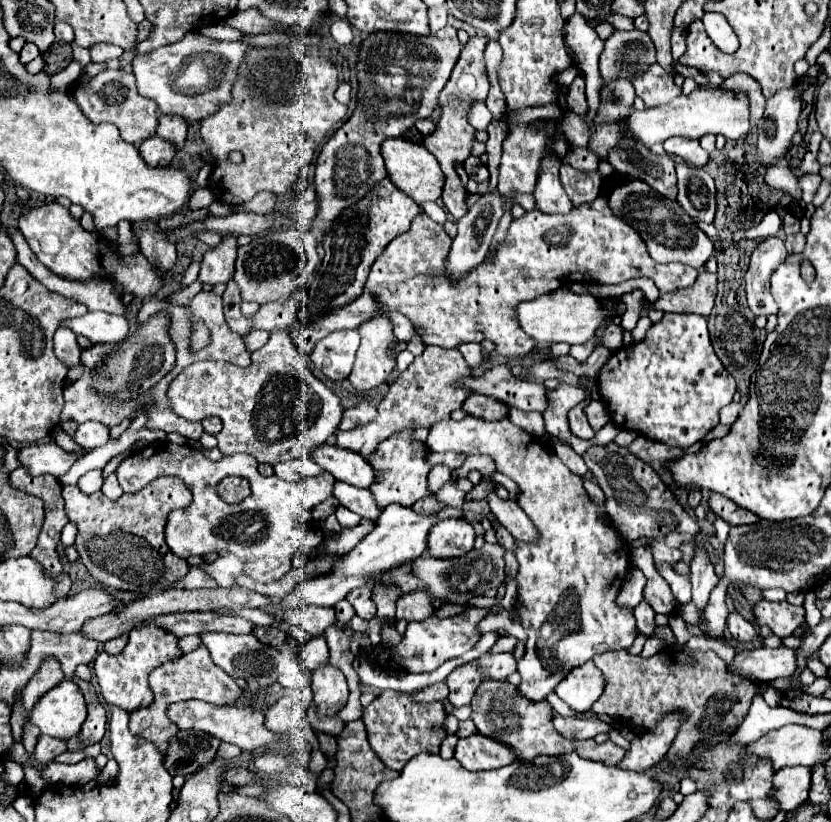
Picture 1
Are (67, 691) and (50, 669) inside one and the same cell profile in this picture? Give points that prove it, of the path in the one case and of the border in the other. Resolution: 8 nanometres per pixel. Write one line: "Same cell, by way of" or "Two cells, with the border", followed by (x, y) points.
Two cells, with the border (29, 714), (33, 709), (34, 703), (45, 692), (60, 684), (60, 681), (64, 679)

